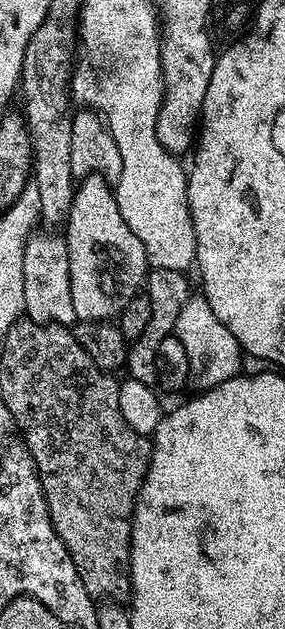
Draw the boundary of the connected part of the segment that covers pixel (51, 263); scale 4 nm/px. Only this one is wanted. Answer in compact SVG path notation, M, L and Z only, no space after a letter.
M35 234L30 237L25 244L23 278L24 313L28 319L62 326L76 321L74 302L71 300L69 251L60 235Z

